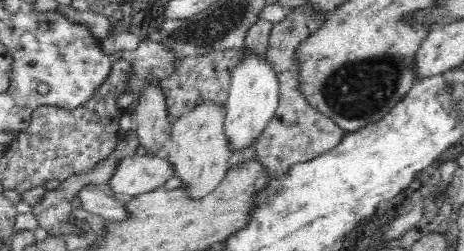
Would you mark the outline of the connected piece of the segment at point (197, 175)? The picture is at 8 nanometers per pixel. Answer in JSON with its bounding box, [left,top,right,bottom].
[166,102,233,199]

